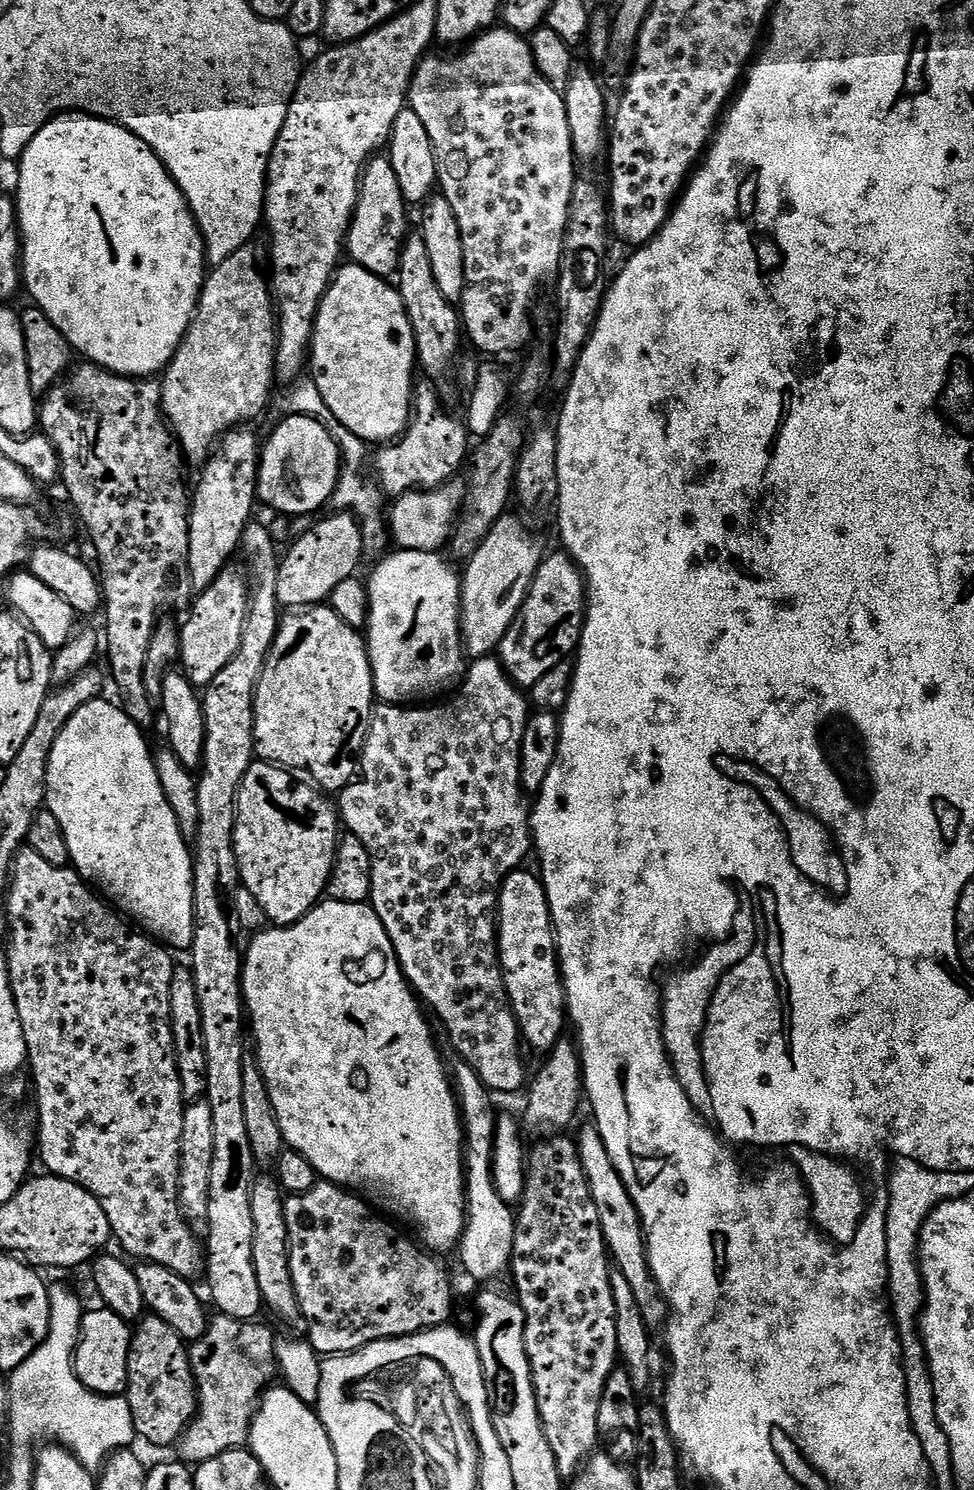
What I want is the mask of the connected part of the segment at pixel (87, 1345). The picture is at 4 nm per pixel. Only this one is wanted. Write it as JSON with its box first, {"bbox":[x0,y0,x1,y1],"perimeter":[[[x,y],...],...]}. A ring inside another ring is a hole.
{"bbox":[73,1309,132,1396],"perimeter":[[[108,1309],[85,1311],[73,1364],[76,1376],[87,1389],[100,1396],[118,1396],[127,1391],[132,1333],[131,1325]]]}

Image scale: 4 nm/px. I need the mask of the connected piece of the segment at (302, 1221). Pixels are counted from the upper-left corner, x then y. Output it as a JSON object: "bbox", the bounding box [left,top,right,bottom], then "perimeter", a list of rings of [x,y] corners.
{"bbox":[284,1182,452,1357],"perimeter":[[[317,1182],[310,1191],[297,1196],[288,1196],[285,1199],[284,1217],[286,1218],[286,1230],[288,1231],[290,1274],[294,1282],[294,1290],[298,1294],[300,1315],[303,1323],[305,1325],[308,1323],[306,1339],[312,1348],[320,1353],[321,1357],[343,1356],[349,1352],[359,1352],[367,1344],[373,1344],[379,1340],[396,1340],[399,1336],[413,1336],[416,1332],[425,1332],[427,1328],[439,1328],[449,1323],[448,1315],[452,1312],[452,1284],[448,1281],[447,1270],[436,1261],[439,1259],[435,1255],[429,1254],[419,1243],[413,1242],[411,1244],[399,1232],[401,1229],[395,1223],[389,1222],[383,1215],[373,1211],[359,1195],[341,1188],[339,1184]]]}

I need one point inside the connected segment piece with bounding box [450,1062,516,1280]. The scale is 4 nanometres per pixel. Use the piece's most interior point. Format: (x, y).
(486, 1246)

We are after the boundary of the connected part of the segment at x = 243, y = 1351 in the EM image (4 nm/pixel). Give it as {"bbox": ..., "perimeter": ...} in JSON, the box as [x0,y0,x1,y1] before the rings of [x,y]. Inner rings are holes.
{"bbox":[178,1314,278,1466],"perimeter":[[[216,1314],[209,1319],[206,1334],[202,1334],[202,1338],[191,1345],[192,1373],[196,1379],[196,1395],[200,1397],[200,1406],[196,1410],[195,1418],[178,1441],[179,1459],[183,1463],[199,1466],[210,1462],[210,1458],[218,1458],[223,1452],[233,1452],[249,1443],[256,1409],[264,1393],[275,1381],[272,1379],[277,1379],[278,1376],[277,1333],[272,1333],[266,1325],[260,1323]]]}

